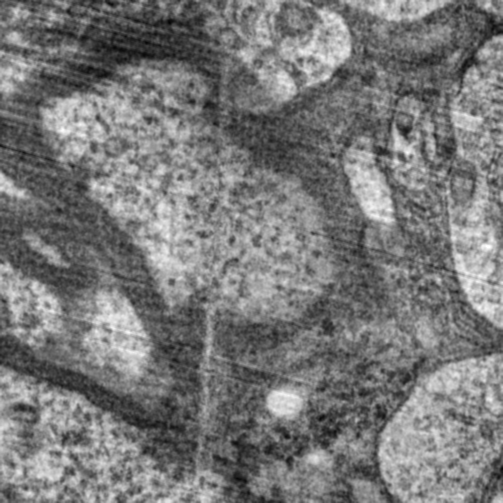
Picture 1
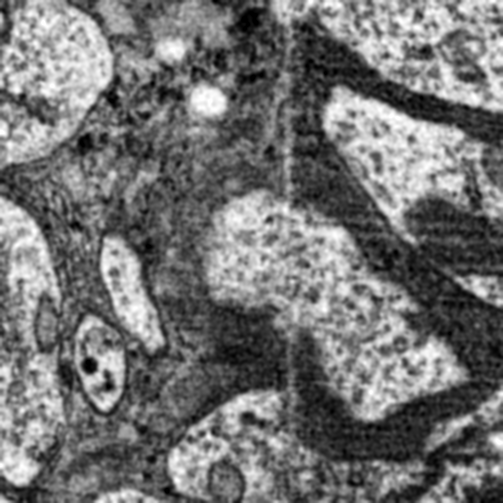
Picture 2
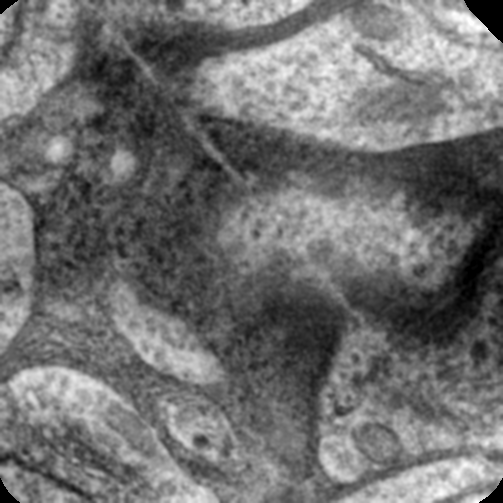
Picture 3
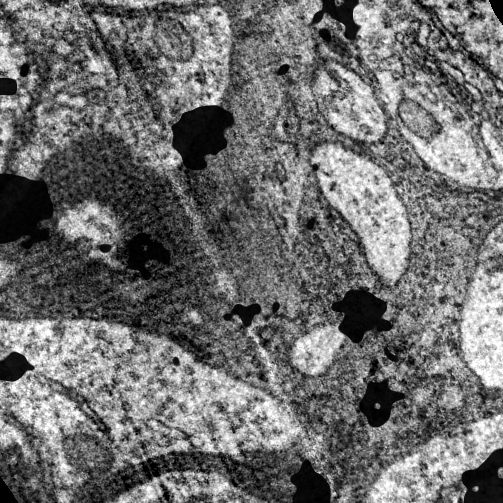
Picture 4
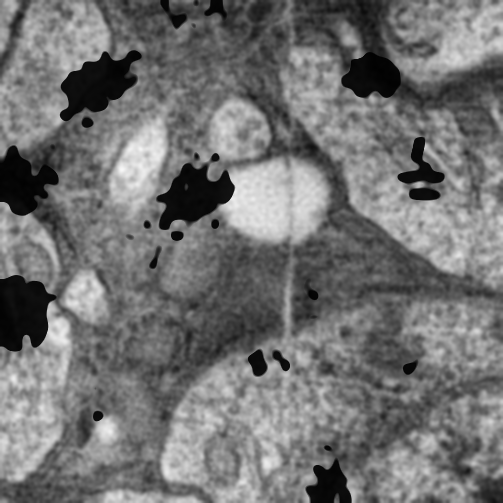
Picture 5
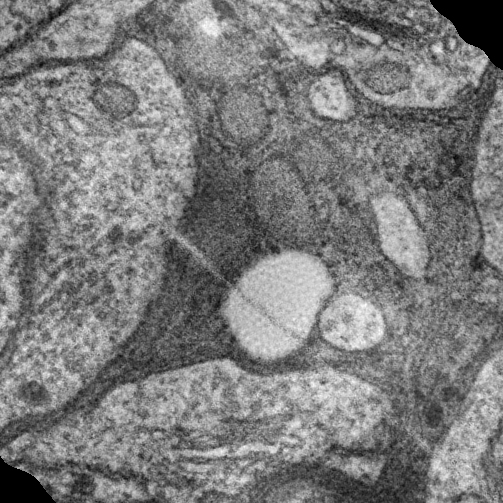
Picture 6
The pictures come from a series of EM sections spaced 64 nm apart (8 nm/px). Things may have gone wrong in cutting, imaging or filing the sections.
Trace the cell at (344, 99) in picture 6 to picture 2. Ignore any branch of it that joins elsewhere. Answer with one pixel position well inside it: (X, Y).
(100, 351)

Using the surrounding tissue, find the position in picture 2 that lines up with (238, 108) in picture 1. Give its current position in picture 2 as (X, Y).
(276, 394)

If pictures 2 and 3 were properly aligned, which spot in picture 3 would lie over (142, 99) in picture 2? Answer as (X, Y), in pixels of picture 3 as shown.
(69, 206)

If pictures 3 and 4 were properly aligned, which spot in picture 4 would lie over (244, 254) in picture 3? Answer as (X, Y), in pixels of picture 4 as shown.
(259, 250)

